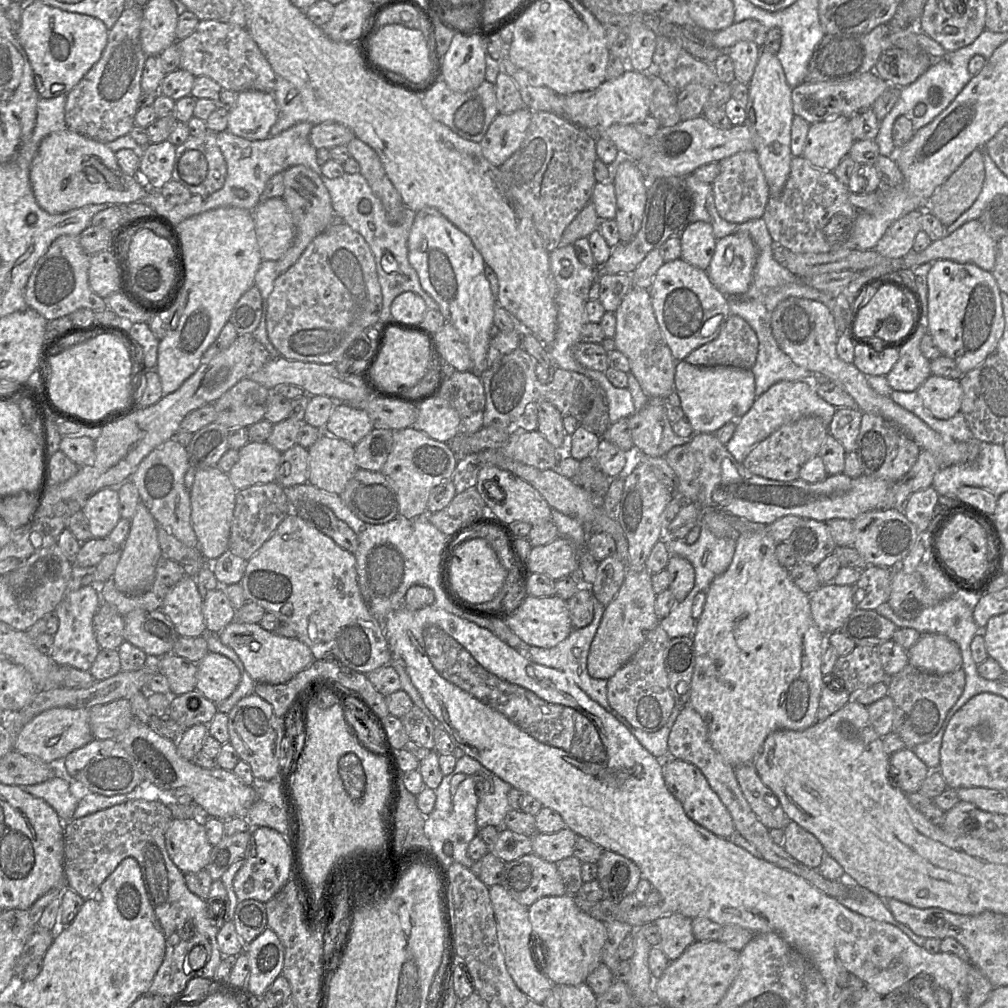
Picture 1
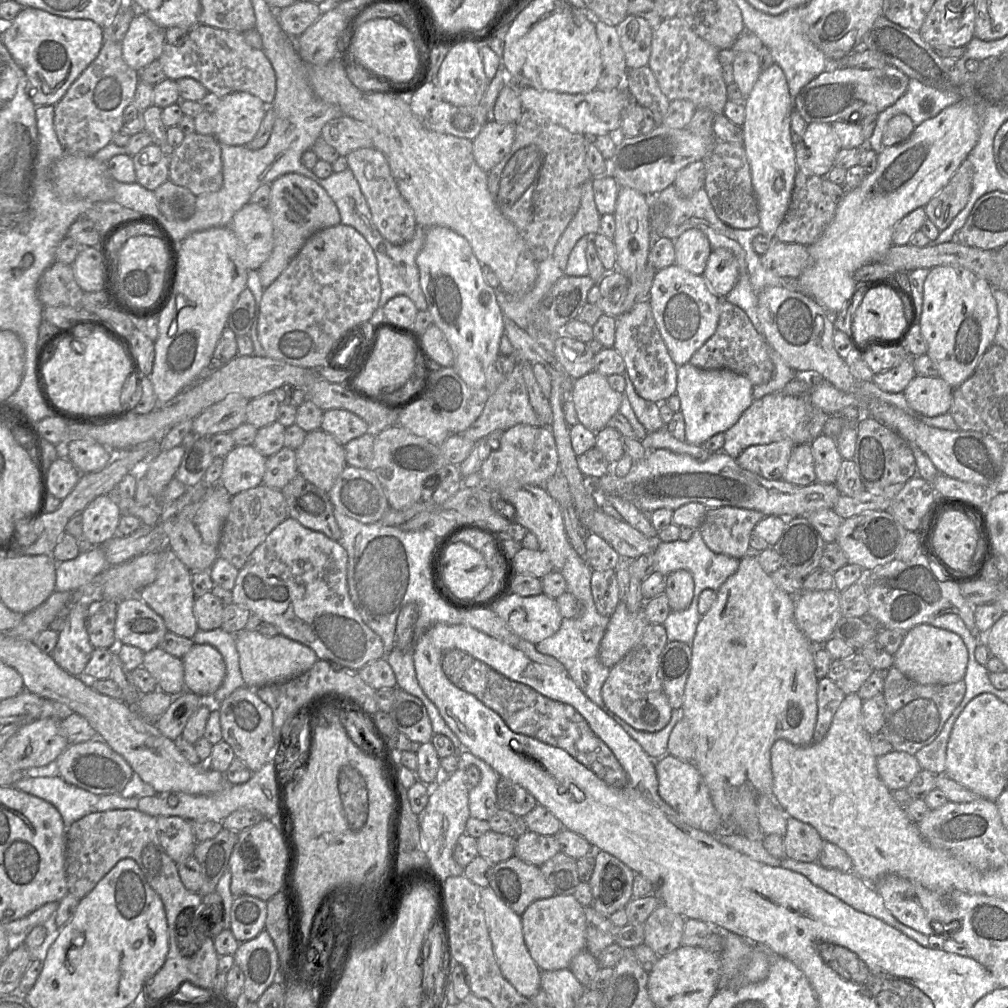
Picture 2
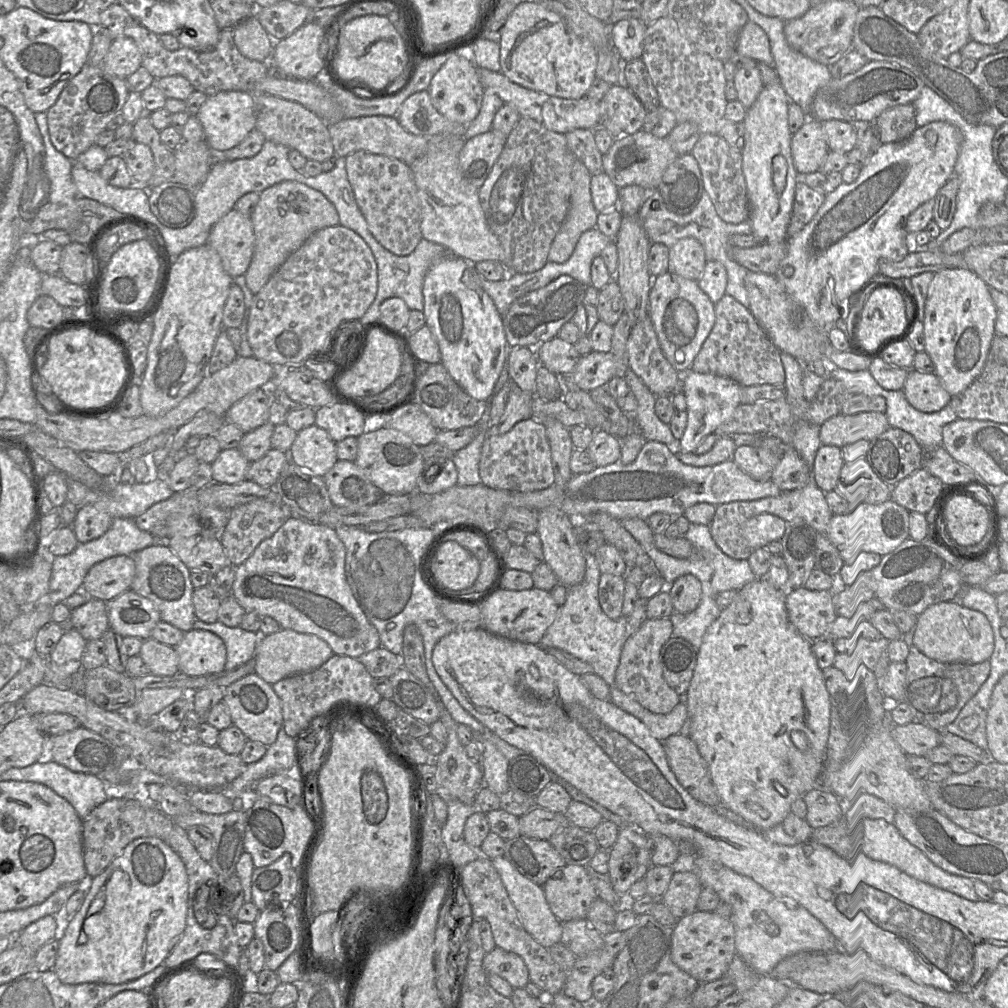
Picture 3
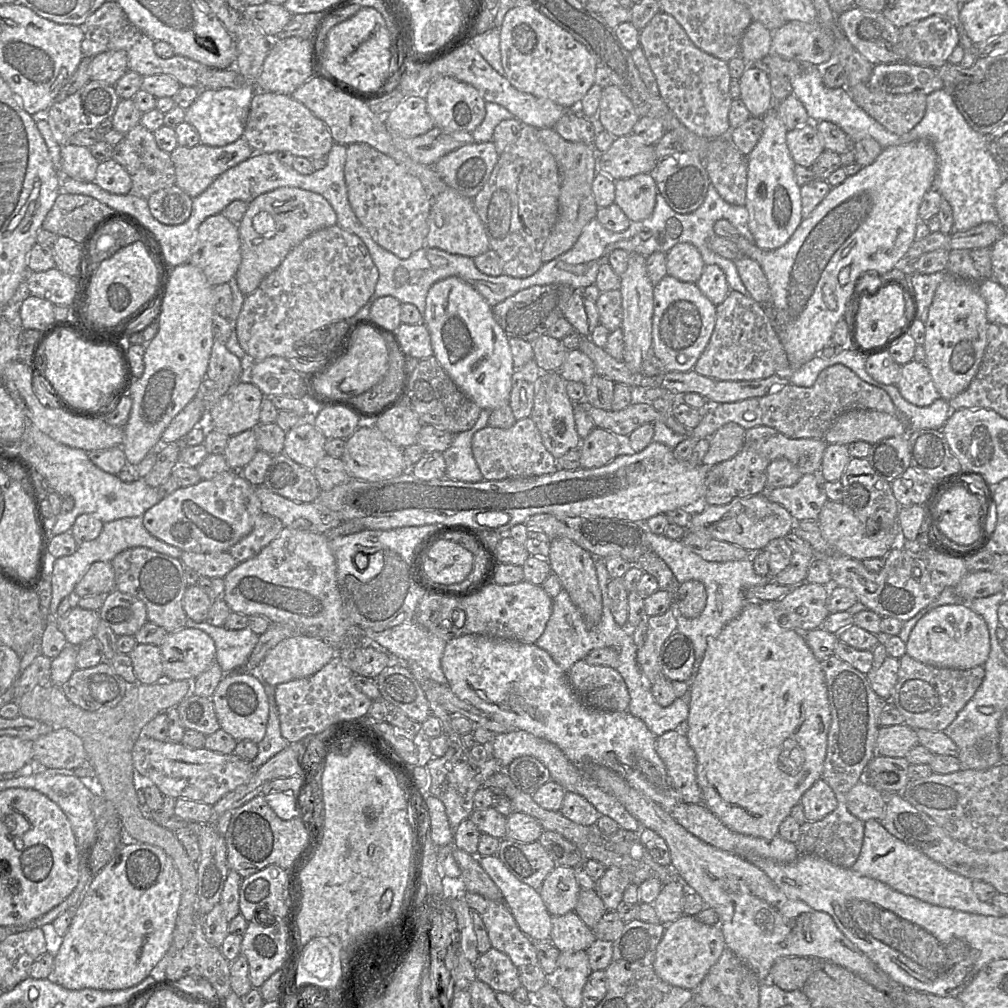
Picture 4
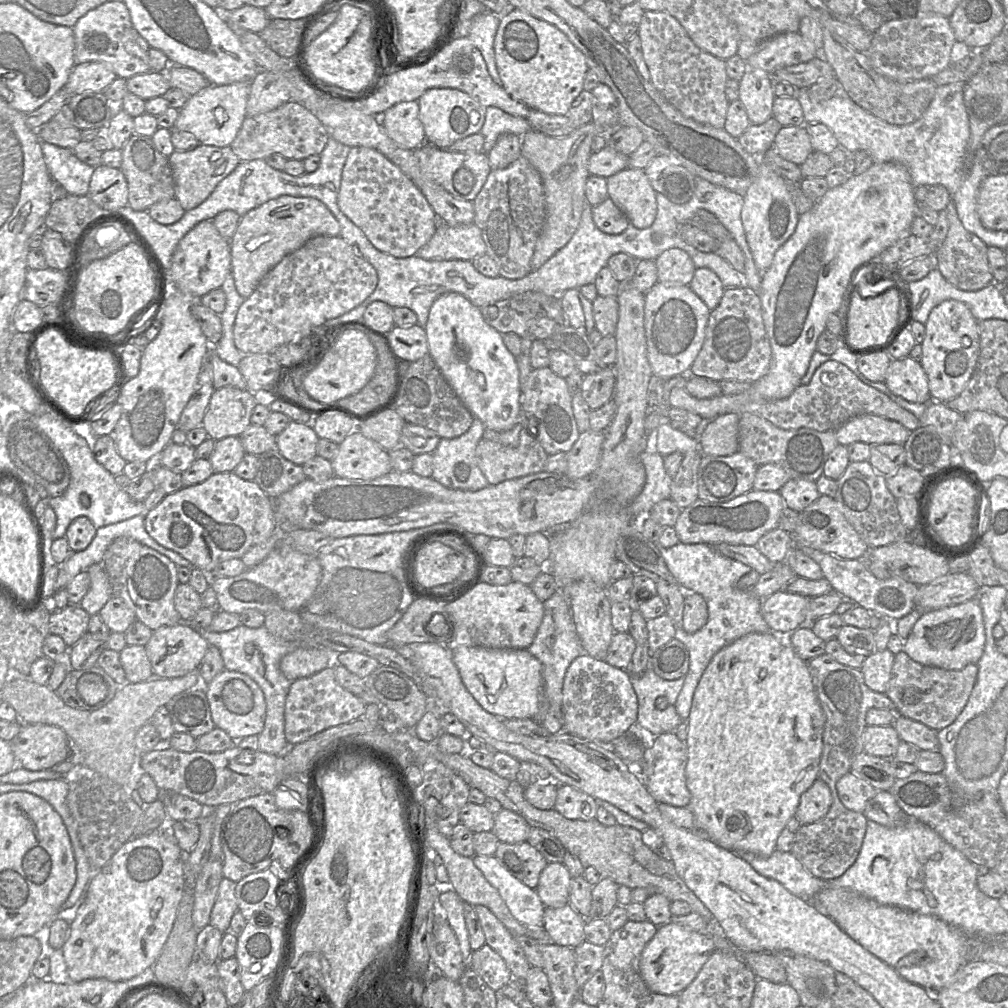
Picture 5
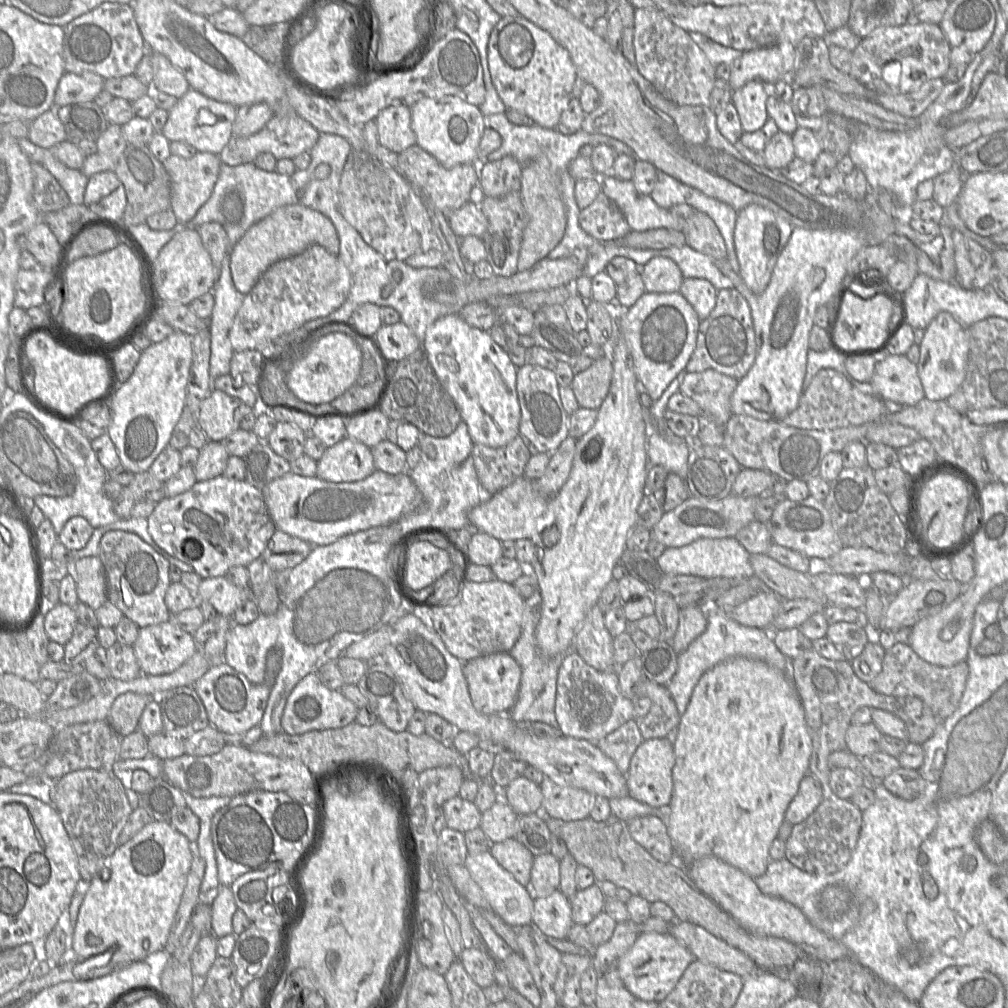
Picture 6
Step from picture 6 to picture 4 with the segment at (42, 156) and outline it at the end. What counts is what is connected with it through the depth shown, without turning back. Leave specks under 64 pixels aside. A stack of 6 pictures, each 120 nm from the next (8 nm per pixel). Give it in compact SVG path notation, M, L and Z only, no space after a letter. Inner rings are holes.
M61 146L60 173L82 182L93 182L99 162L92 156L88 147Z

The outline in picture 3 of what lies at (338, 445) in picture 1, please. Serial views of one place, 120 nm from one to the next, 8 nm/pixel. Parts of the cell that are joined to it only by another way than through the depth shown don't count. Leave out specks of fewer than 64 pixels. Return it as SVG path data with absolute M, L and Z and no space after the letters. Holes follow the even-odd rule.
M315 424L297 432L288 452L290 462L323 477L338 461L336 443L327 432Z

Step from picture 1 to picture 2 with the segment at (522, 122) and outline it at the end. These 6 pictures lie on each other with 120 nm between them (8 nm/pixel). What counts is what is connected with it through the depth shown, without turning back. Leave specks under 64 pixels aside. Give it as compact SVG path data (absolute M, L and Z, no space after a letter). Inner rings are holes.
M489 118L472 141L476 164L488 173L510 151L514 137L515 123L499 123Z

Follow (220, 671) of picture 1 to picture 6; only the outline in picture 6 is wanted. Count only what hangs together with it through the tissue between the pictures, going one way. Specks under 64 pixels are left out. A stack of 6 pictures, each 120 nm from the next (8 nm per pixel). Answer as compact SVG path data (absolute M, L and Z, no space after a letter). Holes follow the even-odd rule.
M170 622L140 628L132 647L142 673L150 675L172 673L201 648L192 634Z

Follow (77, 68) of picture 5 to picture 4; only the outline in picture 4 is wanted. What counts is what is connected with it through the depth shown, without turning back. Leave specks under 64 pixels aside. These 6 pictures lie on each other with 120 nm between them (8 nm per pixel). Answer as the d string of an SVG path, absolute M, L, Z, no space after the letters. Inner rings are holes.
M124 50L100 53L92 57L89 66L90 80L108 85L115 85L127 71L128 57Z

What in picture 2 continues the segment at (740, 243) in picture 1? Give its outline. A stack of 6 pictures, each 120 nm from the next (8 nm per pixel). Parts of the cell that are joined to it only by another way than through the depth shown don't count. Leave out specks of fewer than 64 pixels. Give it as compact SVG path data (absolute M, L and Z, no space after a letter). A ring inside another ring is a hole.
M718 248L711 252L702 276L716 296L725 298L738 280L738 261L730 250Z

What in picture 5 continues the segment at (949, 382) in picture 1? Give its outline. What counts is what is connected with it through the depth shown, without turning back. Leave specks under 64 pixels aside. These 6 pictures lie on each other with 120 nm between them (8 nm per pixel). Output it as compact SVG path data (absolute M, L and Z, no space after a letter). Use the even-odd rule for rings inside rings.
M909 356L891 361L886 372L884 384L893 394L909 402L928 404L930 401L934 401L930 395L928 377L921 366L921 363L916 362Z

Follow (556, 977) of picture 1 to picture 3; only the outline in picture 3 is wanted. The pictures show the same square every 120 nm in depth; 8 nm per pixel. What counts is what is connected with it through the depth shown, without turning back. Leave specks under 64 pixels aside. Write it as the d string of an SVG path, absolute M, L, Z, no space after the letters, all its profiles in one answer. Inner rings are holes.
M503 856L491 859L501 881L514 905L520 924L532 938L545 948L560 943L562 922L552 913L541 886L523 877Z

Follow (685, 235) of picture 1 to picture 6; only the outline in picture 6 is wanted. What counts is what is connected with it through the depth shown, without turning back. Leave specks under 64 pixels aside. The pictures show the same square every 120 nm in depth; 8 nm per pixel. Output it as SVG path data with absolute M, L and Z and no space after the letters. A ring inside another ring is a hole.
M664 256L651 258L639 271L646 292L678 292L684 280L678 265Z

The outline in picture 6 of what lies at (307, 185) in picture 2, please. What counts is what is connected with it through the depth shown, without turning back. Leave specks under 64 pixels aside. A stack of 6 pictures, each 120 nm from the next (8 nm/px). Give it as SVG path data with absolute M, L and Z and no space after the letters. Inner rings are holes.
M301 204L284 205L275 209L272 213L253 224L234 245L230 251L230 269L233 283L236 289L247 295L256 285L261 275L277 261L301 254L310 245L318 244L324 247L332 255L339 252L339 238L337 231L329 218L317 210Z

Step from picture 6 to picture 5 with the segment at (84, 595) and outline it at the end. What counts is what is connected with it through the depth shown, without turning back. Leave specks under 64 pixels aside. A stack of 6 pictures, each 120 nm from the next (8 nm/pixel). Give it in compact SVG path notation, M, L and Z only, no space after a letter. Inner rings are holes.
M101 563L88 567L90 587L79 605L89 615L98 614L112 596L109 577Z

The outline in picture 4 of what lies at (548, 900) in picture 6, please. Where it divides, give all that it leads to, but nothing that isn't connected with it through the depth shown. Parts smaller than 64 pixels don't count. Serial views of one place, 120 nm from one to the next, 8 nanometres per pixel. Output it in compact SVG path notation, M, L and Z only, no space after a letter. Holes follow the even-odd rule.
M571 911L552 917L549 941L561 952L586 951L596 940L595 934L576 914Z

